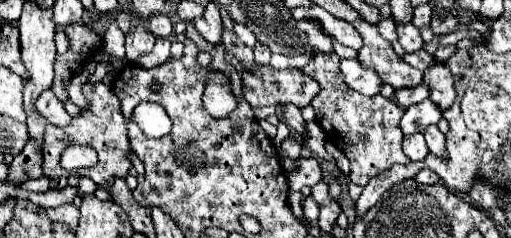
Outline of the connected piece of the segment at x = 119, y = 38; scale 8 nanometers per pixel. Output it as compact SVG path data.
M112 21L106 30L103 38L103 44L107 54L119 59L125 58L125 35L119 29L116 21Z

